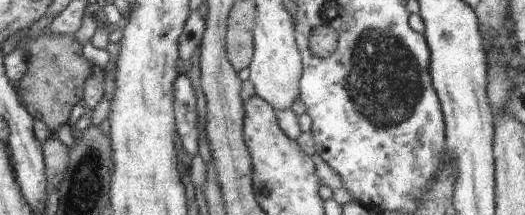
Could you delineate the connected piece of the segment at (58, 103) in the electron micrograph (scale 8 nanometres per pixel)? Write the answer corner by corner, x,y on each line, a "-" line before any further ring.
46,27
37,37
22,38
16,48
20,48
27,56
27,68
22,77
16,83
16,93
24,106
24,109
36,120
42,120
55,136
60,123
66,123
72,106
83,99
84,82
90,74
92,63
82,55
81,43
75,40
74,34
52,34

